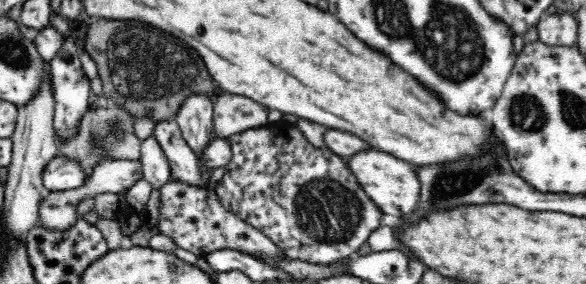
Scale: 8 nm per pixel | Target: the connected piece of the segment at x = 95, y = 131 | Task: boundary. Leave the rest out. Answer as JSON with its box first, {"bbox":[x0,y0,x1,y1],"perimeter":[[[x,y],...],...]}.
{"bbox":[58,100,141,182],"perimeter":[[[113,100],[108,101],[107,108],[95,107],[87,109],[76,128],[76,135],[64,141],[58,141],[59,154],[76,160],[79,166],[84,170],[88,182],[95,166],[101,164],[103,160],[119,160],[131,159],[138,160],[140,158],[141,140],[133,131],[134,116],[117,105]]]}

